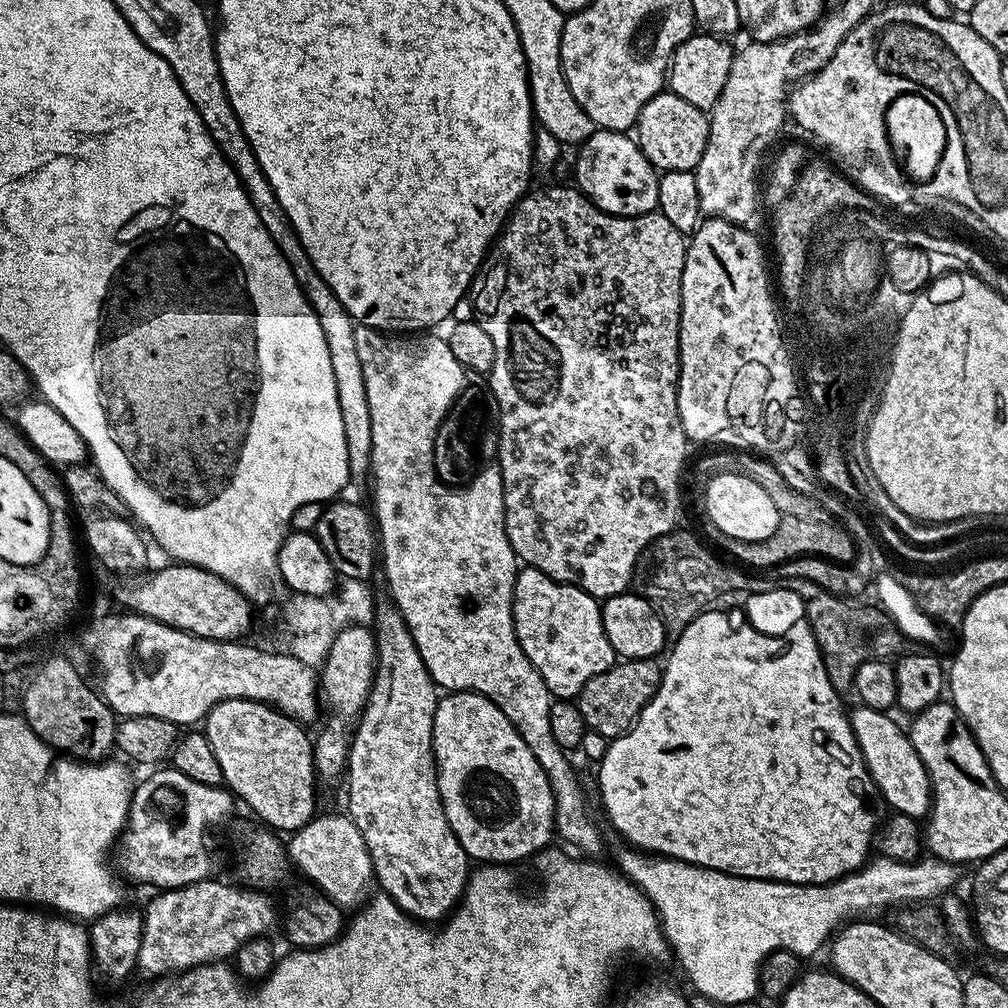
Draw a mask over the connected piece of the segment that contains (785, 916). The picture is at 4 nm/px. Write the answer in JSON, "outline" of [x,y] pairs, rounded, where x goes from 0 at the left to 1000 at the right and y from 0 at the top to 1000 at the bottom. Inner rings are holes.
{"outline":[[[626,839],[618,840],[611,845],[610,860],[639,884],[655,910],[669,952],[671,948],[684,974],[710,996],[738,996],[741,992],[751,991],[754,955],[766,944],[784,942],[795,950],[806,948],[813,942],[813,936],[817,932],[818,936],[844,910],[841,909],[844,905],[869,905],[872,901],[888,902],[890,899],[928,894],[948,881],[948,872],[953,865],[943,853],[913,851],[908,855],[898,855],[870,848],[850,865],[836,869],[834,873],[824,873],[821,877],[781,877],[775,873],[742,873],[738,869],[724,869],[680,853],[654,850]]]}

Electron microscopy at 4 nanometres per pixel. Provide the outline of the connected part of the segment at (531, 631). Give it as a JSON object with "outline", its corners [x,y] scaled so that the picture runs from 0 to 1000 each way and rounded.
{"outline":[[[517,563],[512,568],[512,580],[508,586],[508,616],[514,637],[526,653],[530,665],[538,669],[538,677],[542,677],[544,686],[552,692],[570,692],[574,690],[577,681],[585,677],[593,669],[605,665],[612,658],[613,652],[601,633],[601,625],[597,621],[596,600],[592,592],[571,583],[567,579],[556,579],[533,563]]]}

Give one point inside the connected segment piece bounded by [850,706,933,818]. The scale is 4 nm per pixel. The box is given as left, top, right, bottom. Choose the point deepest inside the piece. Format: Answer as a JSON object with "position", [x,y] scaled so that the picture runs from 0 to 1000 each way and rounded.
{"position":[886,758]}

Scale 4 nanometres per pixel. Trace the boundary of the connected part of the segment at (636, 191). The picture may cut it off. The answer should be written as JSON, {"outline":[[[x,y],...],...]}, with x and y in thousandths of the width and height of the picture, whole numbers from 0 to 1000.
{"outline":[[[591,129],[573,150],[569,183],[591,205],[607,214],[636,214],[652,209],[655,175],[623,131]]]}

